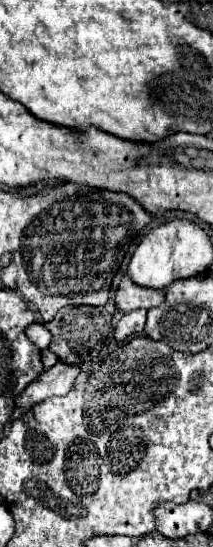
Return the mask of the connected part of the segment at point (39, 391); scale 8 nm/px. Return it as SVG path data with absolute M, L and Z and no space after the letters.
M58 362L56 366L48 368L42 372L38 380L34 380L22 394L18 394L18 406L22 408L32 408L34 404L50 398L50 396L62 396L68 394L76 376L80 374L80 364L68 364L68 362Z

